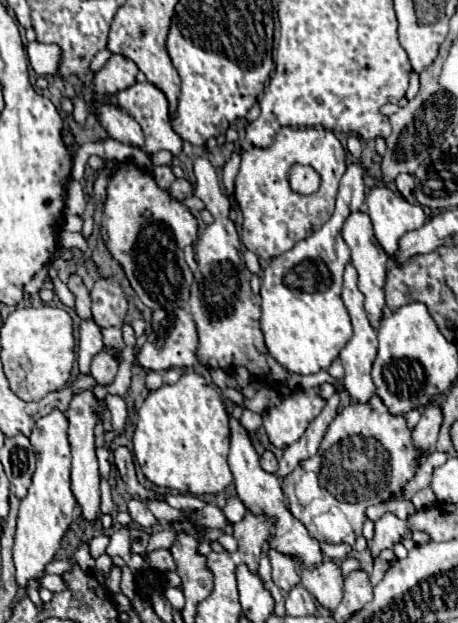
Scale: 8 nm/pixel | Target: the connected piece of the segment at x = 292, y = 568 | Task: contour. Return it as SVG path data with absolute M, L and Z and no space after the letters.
M269 545L267 555L269 555L271 567L273 567L273 583L275 585L289 591L291 587L301 583L299 573L297 573L297 563L295 563L293 557L287 557L285 553L279 553L279 551L271 549L271 545Z

